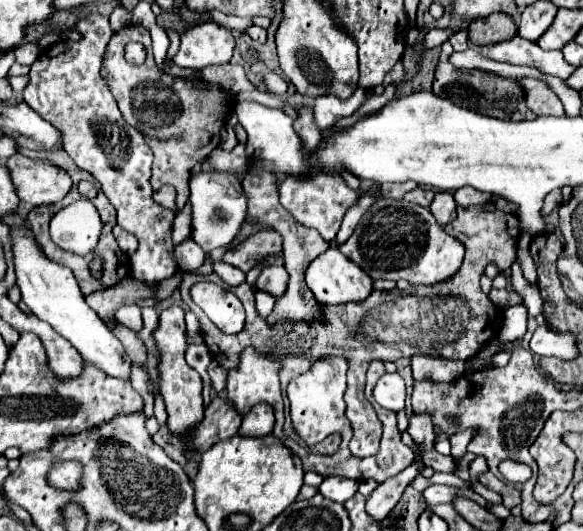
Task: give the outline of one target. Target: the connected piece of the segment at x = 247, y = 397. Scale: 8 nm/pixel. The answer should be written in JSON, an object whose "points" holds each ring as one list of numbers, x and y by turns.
{"points":[[246,349,240,355,240,367,236,371,228,371,228,387,226,387,226,397,240,411,240,415,246,415,256,403,270,403,274,407,276,415,276,425,272,435,282,439,282,423,284,423,284,407,282,407,282,393,280,393,280,381,278,381,278,369,282,365,276,363,270,355,258,355,252,349]]}

